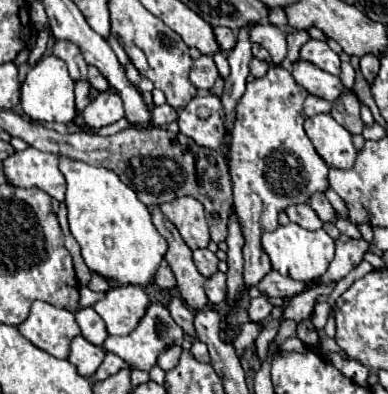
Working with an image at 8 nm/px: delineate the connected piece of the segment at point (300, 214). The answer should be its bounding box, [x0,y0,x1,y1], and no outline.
[286,203,322,231]

